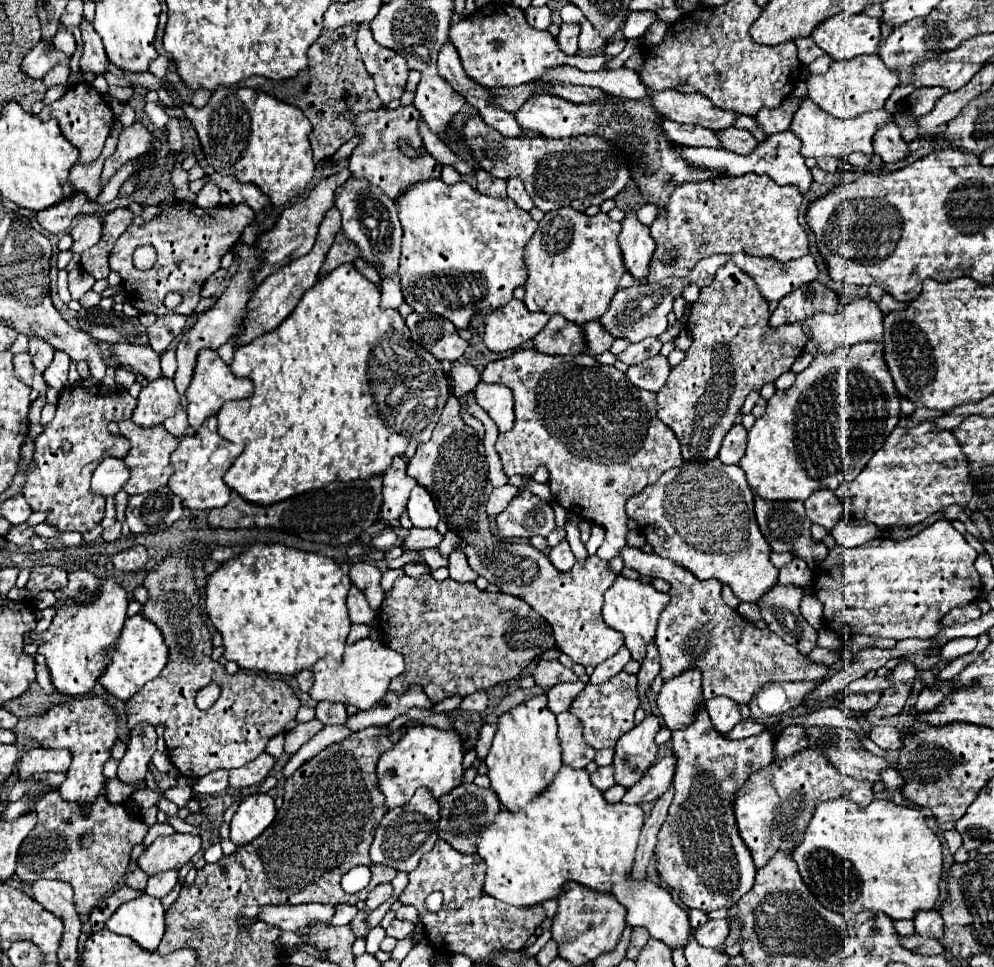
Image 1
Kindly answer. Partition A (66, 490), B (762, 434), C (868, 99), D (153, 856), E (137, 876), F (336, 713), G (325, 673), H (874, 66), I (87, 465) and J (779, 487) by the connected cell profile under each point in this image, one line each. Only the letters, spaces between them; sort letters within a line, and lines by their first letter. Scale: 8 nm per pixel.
A I
B J
C H
D
E
F
G

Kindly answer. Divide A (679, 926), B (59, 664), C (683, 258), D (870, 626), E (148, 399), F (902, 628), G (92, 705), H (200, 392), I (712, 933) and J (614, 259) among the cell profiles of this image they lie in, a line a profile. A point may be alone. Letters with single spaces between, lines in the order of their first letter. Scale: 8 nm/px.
A
B
C
D F
E
G
H
I
J

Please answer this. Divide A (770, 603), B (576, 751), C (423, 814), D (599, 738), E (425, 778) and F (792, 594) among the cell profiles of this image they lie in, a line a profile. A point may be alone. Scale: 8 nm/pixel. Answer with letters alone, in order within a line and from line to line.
A F
B
C
D
E

